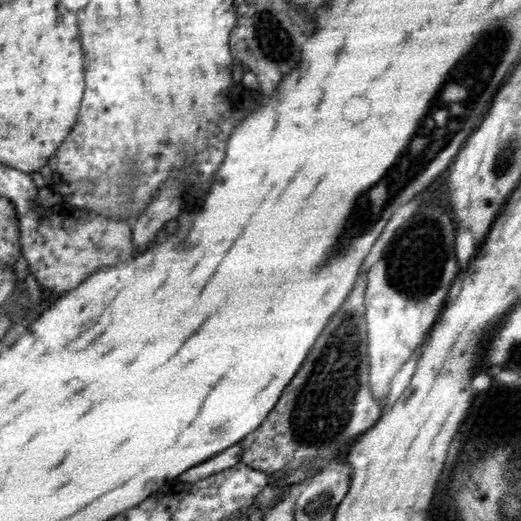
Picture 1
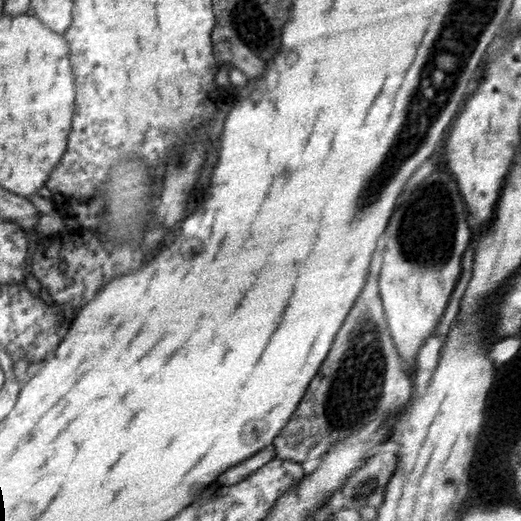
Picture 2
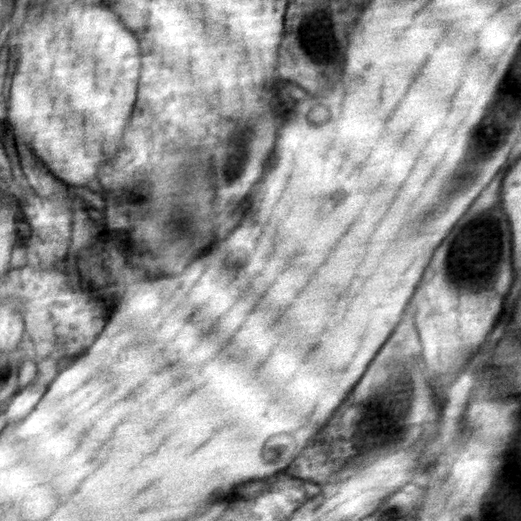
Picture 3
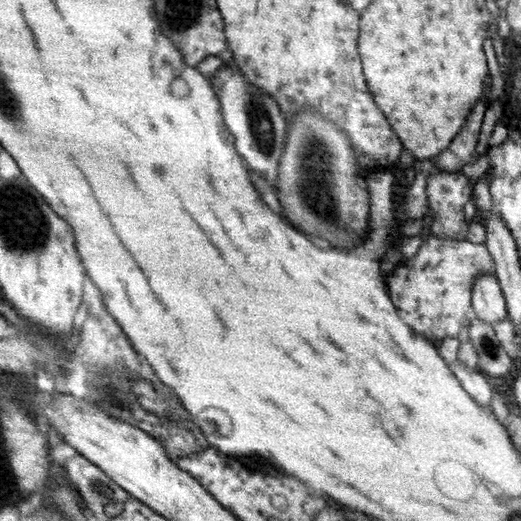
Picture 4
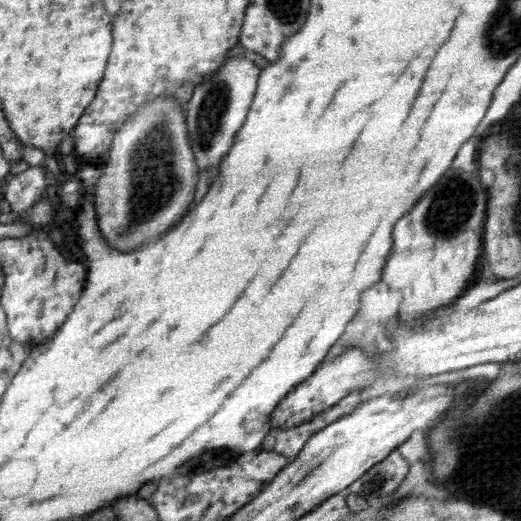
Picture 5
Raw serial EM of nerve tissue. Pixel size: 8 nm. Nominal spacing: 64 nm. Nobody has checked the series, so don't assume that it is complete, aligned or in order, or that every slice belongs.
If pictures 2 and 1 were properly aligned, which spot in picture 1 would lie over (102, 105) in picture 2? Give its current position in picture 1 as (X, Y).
(112, 89)

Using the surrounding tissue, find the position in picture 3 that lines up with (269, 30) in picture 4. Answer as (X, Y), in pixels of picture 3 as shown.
(230, 55)

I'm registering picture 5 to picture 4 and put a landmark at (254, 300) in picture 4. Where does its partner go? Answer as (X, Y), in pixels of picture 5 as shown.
(216, 298)

